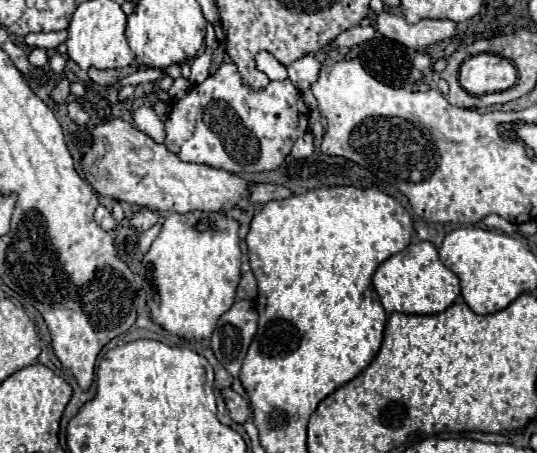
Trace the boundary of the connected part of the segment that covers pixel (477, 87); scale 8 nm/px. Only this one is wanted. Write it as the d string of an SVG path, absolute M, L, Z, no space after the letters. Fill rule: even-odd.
M476 54L460 66L460 84L474 96L506 90L516 80L514 64L498 54Z

